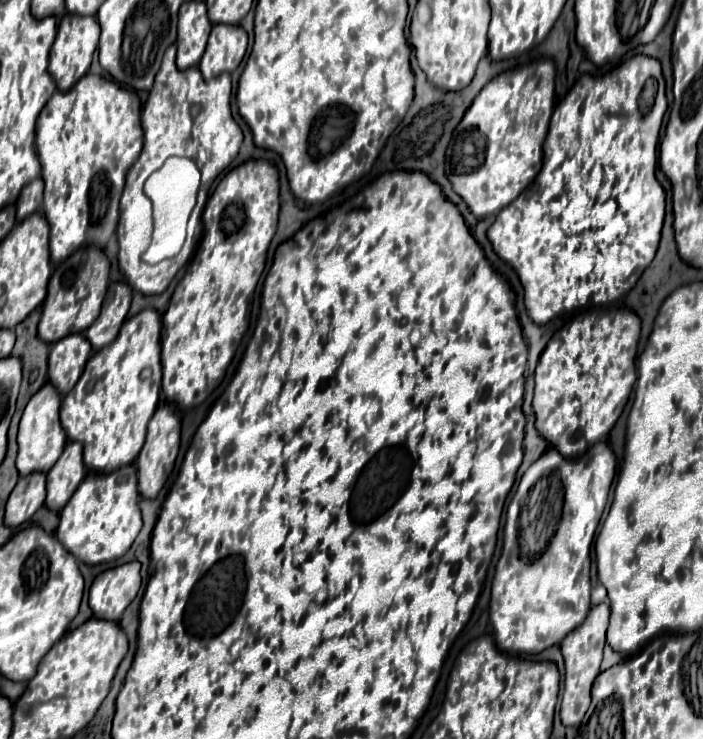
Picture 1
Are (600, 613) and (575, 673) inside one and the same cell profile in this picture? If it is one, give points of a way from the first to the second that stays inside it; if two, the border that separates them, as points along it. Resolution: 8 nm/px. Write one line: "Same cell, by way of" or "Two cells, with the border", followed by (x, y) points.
Same cell, by way of (591, 645)

